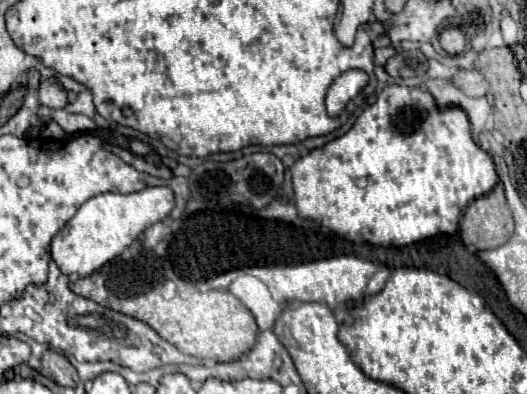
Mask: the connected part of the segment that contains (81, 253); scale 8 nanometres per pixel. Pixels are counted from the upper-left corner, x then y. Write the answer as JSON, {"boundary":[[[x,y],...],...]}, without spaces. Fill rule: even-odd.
{"boundary":[[[148,187],[140,193],[120,195],[102,193],[88,199],[76,215],[54,235],[52,239],[52,259],[64,275],[78,273],[78,277],[88,277],[100,269],[110,259],[118,257],[142,231],[150,225],[166,219],[174,209],[174,191],[170,187]]]}

